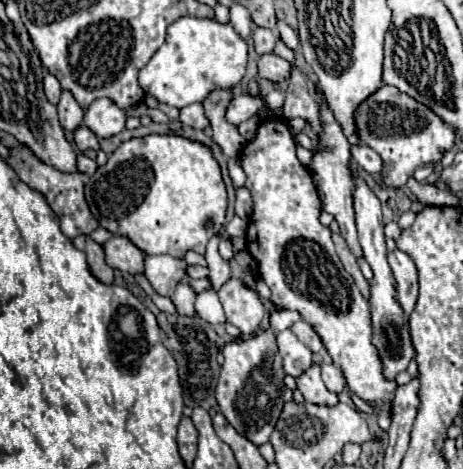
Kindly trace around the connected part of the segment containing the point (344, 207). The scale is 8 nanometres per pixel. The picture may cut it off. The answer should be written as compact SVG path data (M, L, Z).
M322 103L322 123L324 123L324 137L320 139L320 147L312 159L312 177L318 185L318 195L322 199L322 209L326 213L332 213L340 225L340 235L344 237L346 245L350 247L352 255L356 259L362 259L362 249L358 243L358 235L356 235L356 225L354 225L354 209L352 209L352 177L350 177L350 143L346 141L340 125L334 121L334 115L330 113L330 109Z

